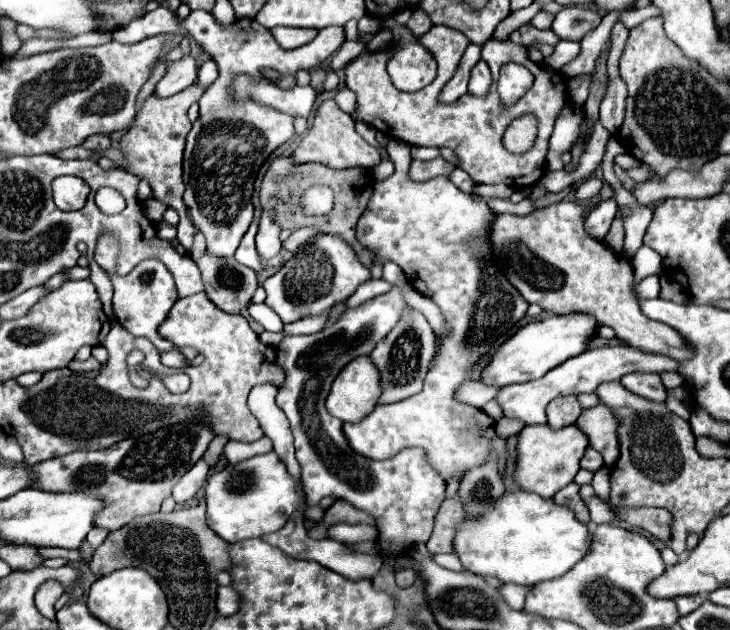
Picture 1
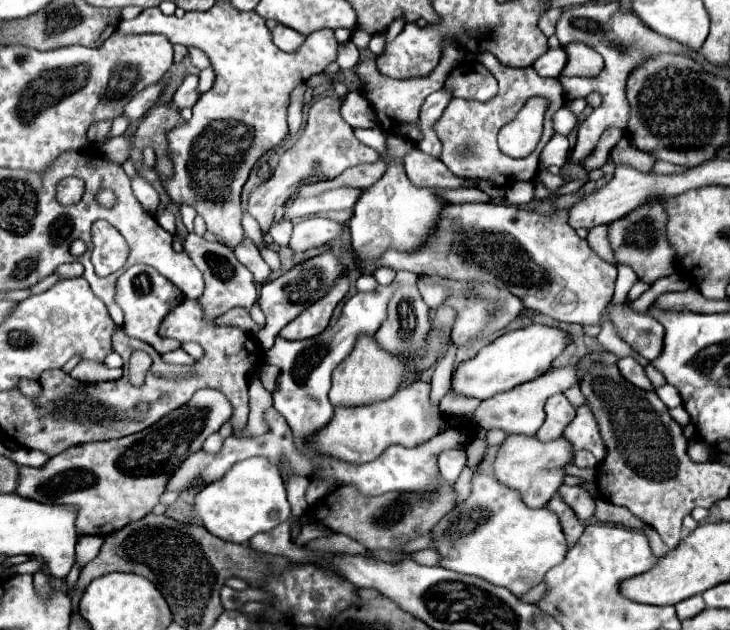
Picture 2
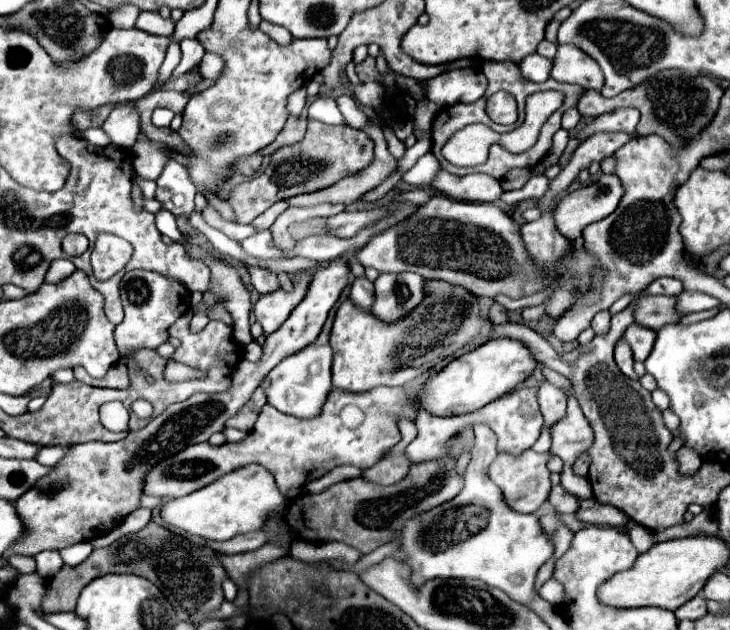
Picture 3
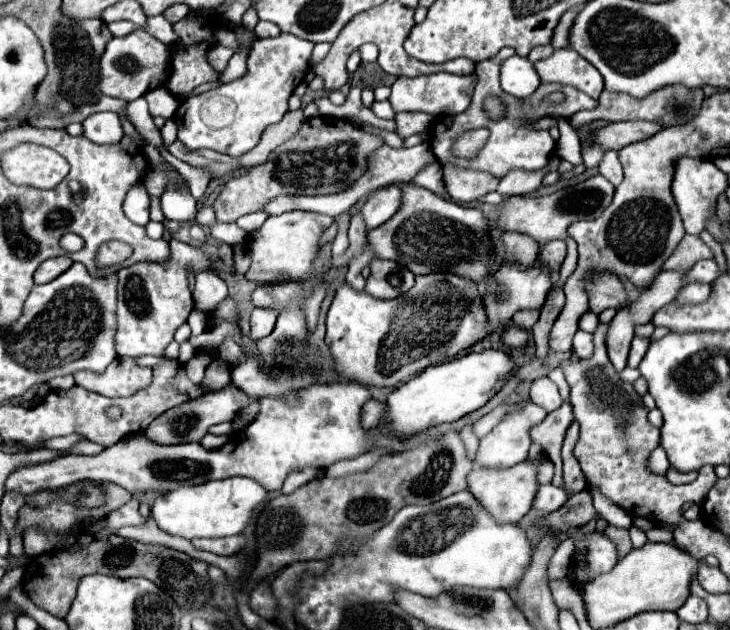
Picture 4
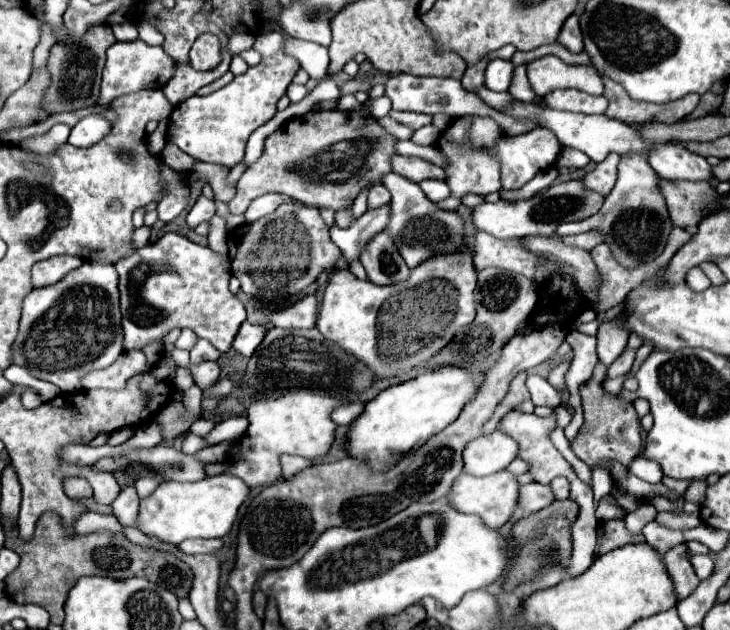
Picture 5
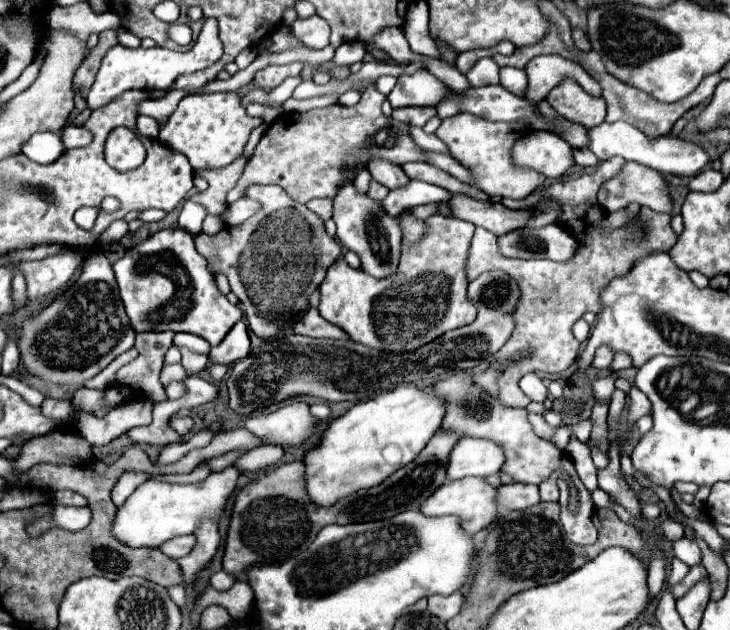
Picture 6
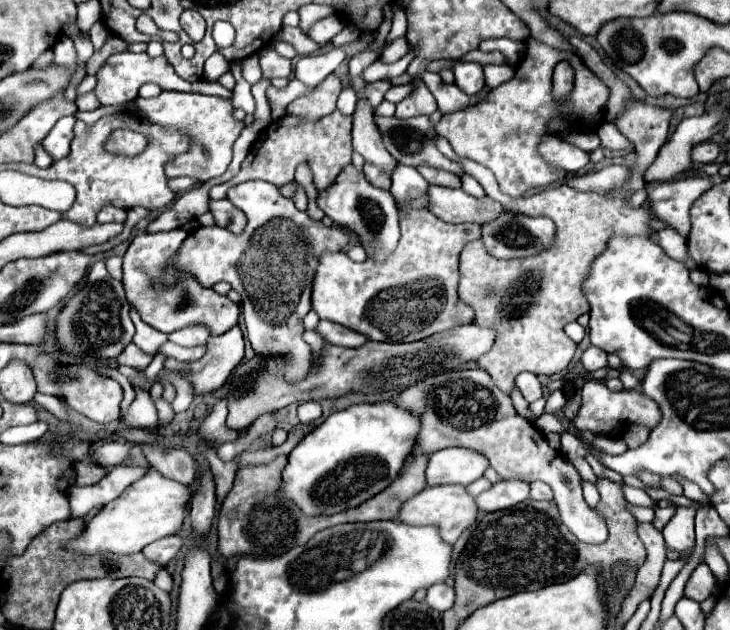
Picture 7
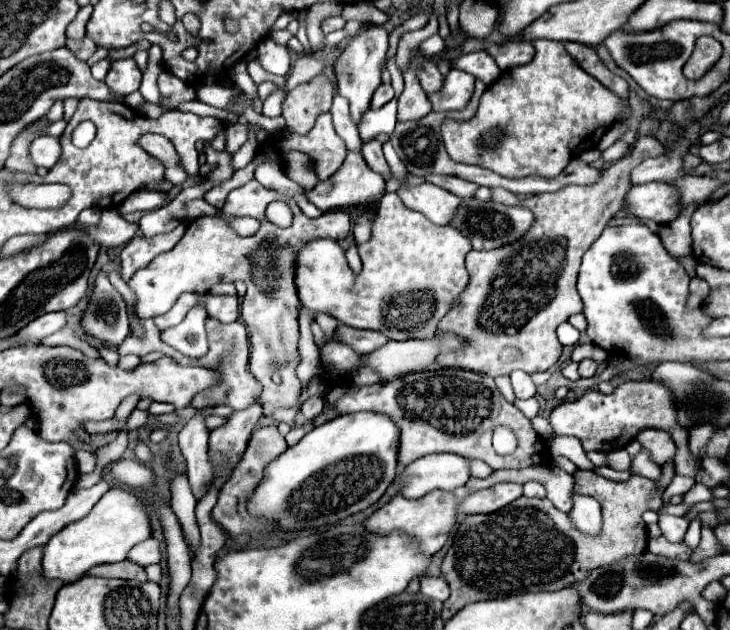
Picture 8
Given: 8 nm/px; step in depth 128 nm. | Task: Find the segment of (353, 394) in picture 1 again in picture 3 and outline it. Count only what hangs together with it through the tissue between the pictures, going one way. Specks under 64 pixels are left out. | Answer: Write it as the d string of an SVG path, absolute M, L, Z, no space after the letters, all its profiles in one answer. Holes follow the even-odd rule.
M426 282L430 288L430 296L424 298L424 302L408 314L408 320L400 320L396 324L384 324L372 314L364 314L364 310L356 310L352 302L342 302L342 306L336 312L336 320L332 326L330 342L336 350L334 362L332 362L332 386L344 392L368 392L376 386L404 386L408 382L408 368L416 370L416 376L428 372L442 360L456 354L462 346L466 346L482 328L484 320L478 314L478 298L472 296L462 286L452 286L446 282Z

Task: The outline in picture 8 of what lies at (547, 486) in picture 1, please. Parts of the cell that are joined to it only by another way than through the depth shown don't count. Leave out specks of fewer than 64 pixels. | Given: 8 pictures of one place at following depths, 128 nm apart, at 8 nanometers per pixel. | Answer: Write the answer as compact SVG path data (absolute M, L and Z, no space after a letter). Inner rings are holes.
M432 490L418 500L410 500L398 494L364 522L364 526L368 526L370 530L380 530L380 534L390 534L392 530L416 534L416 538L424 542L424 550L428 550L428 554L436 554L448 542L450 532L456 524L458 524L458 500L452 492L446 490Z

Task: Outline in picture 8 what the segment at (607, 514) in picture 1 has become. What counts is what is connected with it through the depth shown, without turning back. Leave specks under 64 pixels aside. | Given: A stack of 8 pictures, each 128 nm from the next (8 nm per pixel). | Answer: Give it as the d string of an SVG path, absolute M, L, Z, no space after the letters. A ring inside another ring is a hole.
M514 482L496 484L492 488L478 490L478 492L470 494L468 498L464 498L460 502L460 512L462 514L484 514L484 512L488 514L488 512L496 512L496 510L504 508L506 504L514 502L520 496L522 496L522 484L514 484Z

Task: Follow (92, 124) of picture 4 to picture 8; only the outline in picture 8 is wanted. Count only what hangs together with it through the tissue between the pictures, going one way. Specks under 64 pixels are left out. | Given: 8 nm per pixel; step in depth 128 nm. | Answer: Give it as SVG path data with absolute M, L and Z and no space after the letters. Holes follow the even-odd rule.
M40 136L30 146L30 156L36 166L52 168L58 162L60 154L62 154L62 148L60 148L58 136Z

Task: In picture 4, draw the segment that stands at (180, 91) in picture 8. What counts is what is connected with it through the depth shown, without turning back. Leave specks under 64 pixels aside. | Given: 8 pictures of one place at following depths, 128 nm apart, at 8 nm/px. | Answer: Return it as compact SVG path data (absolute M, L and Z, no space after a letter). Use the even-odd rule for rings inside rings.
M290 34L256 38L248 54L248 70L242 78L200 96L190 96L180 104L172 116L178 124L178 140L190 148L208 148L228 156L242 156L252 150L260 142L262 132L278 124L288 112L288 98L310 70L312 50L314 42Z

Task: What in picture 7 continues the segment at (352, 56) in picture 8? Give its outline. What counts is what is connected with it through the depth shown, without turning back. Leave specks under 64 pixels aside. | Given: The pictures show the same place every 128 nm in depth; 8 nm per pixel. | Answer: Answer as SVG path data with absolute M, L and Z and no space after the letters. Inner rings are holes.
M398 8L394 13L391 30L386 38L385 46L387 46L397 37L405 36L406 32L407 32L407 19L405 10L403 8ZM364 50L360 54L356 54L352 60L350 60L350 80L352 80L352 88L356 92L360 92L364 88L364 82L360 80L360 74L364 68L368 68L374 60L378 60L378 54L372 52L372 50ZM358 102L354 112L354 128L352 128L352 144L354 150L370 164L380 166L388 176L392 176L396 168L396 160L388 154L382 144L382 136L372 122L372 112L368 110L366 102Z

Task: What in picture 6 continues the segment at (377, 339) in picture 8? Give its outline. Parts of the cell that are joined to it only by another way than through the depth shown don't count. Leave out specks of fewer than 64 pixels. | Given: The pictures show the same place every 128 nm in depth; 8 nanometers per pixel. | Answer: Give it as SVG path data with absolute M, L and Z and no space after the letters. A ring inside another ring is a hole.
M308 308L304 312L304 316L292 326L292 330L296 334L304 334L304 336L310 336L310 338L348 338L348 336L344 336L344 330L326 322L320 316L318 308Z

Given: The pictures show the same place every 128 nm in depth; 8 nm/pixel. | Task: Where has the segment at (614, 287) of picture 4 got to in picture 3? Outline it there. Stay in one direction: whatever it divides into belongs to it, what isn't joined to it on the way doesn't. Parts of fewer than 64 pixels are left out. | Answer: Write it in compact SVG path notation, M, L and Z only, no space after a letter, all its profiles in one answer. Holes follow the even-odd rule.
M636 296L632 304L636 306L636 322L652 330L660 330L660 326L668 322L678 322L682 318L682 314L676 310L674 296Z

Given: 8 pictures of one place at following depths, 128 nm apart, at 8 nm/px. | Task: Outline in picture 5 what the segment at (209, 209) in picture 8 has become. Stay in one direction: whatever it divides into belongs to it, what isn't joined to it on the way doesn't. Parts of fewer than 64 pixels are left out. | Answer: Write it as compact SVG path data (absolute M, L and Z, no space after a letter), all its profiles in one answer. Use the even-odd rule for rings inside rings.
M264 194L252 202L252 206L248 208L248 212L244 216L248 222L254 222L258 218L272 214L280 204L300 204L300 202L294 198L288 198L284 194Z

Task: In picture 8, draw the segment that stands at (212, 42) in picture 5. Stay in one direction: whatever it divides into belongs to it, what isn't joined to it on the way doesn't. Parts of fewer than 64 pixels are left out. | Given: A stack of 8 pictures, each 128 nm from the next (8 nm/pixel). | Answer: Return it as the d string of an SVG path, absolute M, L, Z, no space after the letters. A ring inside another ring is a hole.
M134 58L114 60L106 74L106 84L114 96L128 96L138 90L142 80L142 72L136 66Z

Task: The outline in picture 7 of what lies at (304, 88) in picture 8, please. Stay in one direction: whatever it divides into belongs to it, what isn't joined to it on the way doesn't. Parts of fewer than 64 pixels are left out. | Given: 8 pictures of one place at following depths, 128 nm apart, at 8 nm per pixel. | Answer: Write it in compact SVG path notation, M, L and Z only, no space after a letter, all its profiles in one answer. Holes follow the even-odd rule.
M330 74L320 86L314 88L312 94L294 100L288 106L288 114L310 118L310 120L326 116L336 110L336 100L340 90L342 90L342 82L334 74Z

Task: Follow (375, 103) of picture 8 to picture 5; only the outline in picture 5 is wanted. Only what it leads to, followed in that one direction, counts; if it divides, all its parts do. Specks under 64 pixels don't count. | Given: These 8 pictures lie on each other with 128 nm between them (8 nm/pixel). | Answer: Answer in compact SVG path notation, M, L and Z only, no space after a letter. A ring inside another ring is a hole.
M394 74L386 82L386 96L392 100L394 110L406 110L406 112L422 112L422 114L448 114L450 118L460 118L466 114L474 116L490 117L500 126L506 135L517 136L534 130L535 125L531 121L520 118L514 118L486 106L483 100L480 100L476 94L470 94L462 88L460 80L454 78L424 78L424 76L412 76L412 74Z

